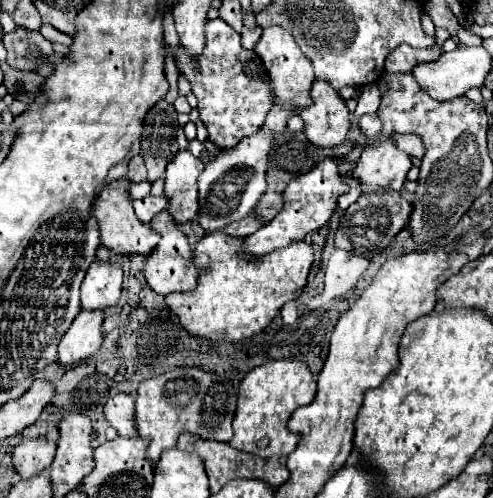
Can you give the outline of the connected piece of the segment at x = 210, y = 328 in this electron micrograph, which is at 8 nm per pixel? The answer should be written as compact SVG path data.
M221 230L207 234L193 248L193 264L201 264L201 276L193 292L173 292L165 296L167 308L179 318L191 334L213 342L241 342L261 334L277 312L291 300L297 300L313 262L309 242L293 242L263 258L241 256L243 238L231 238Z

